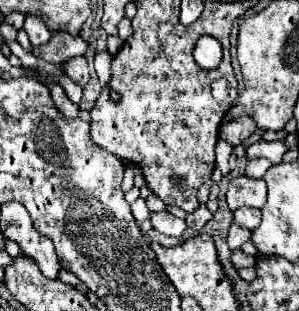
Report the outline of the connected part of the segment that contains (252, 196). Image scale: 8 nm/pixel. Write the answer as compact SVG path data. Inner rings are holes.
M239 176L229 184L227 192L227 204L233 210L241 206L251 206L251 204L265 204L265 180L259 178L249 178L249 176Z

